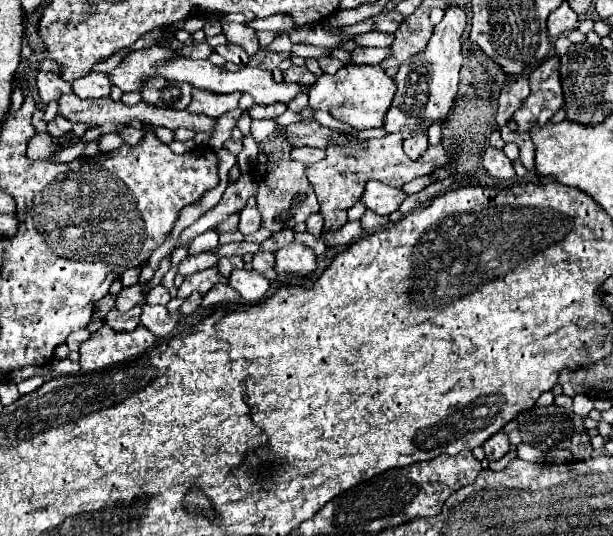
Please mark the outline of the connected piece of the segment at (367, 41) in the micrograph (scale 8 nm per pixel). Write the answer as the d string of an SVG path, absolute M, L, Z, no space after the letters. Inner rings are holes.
M373 30L373 32L367 32L367 34L361 34L355 38L355 42L359 46L391 46L393 44L393 34L387 34L387 32L379 32L379 30Z

